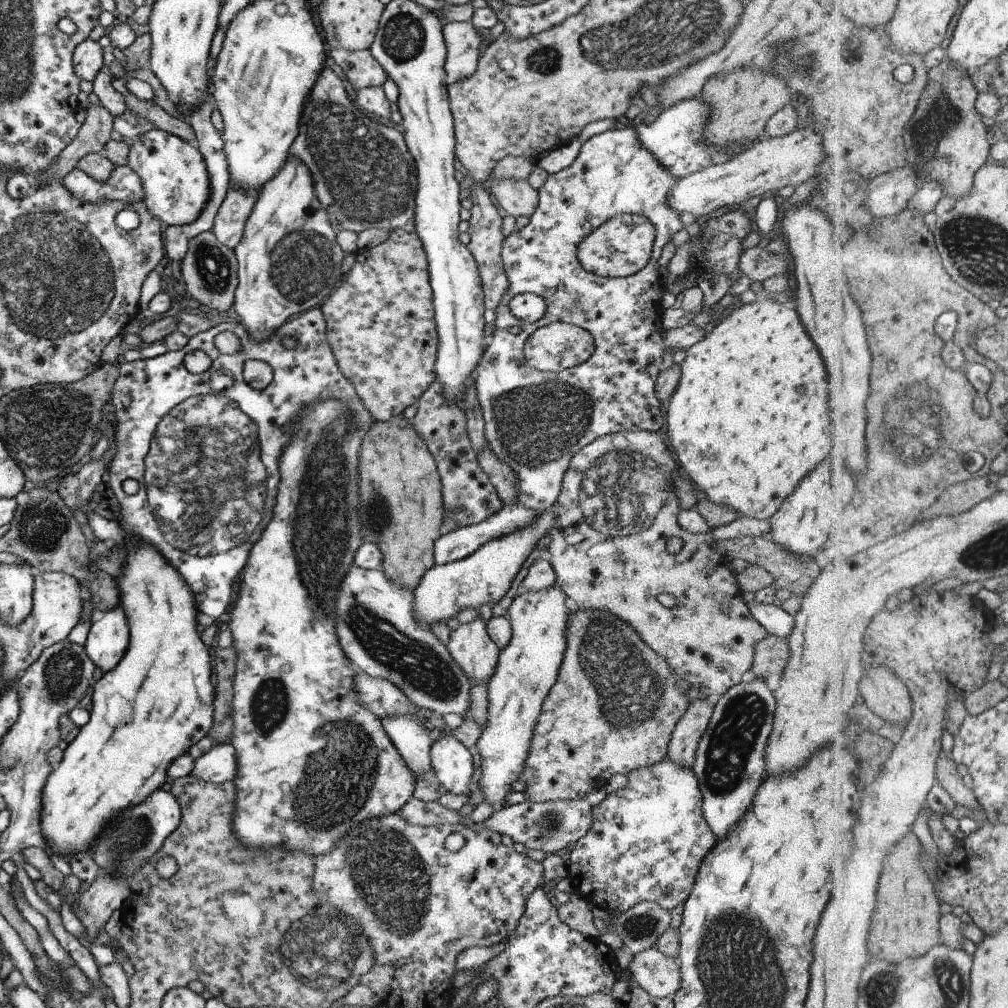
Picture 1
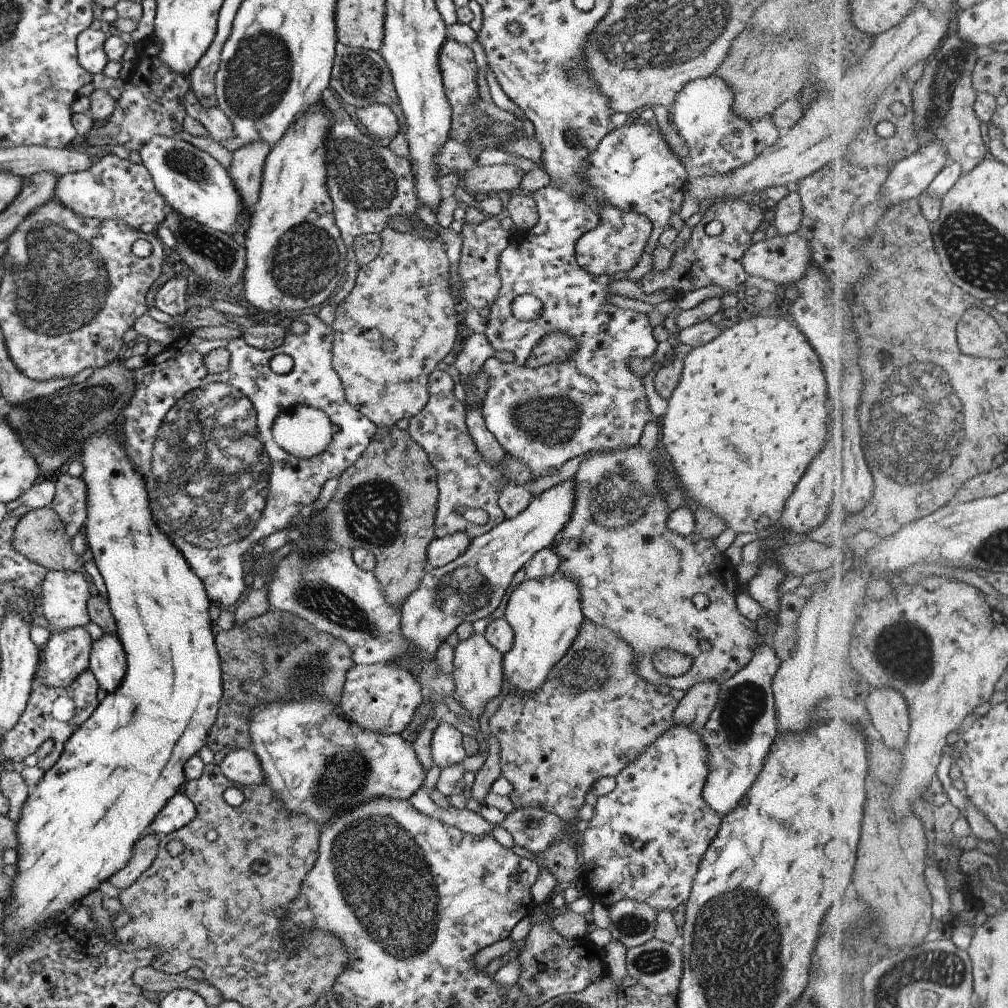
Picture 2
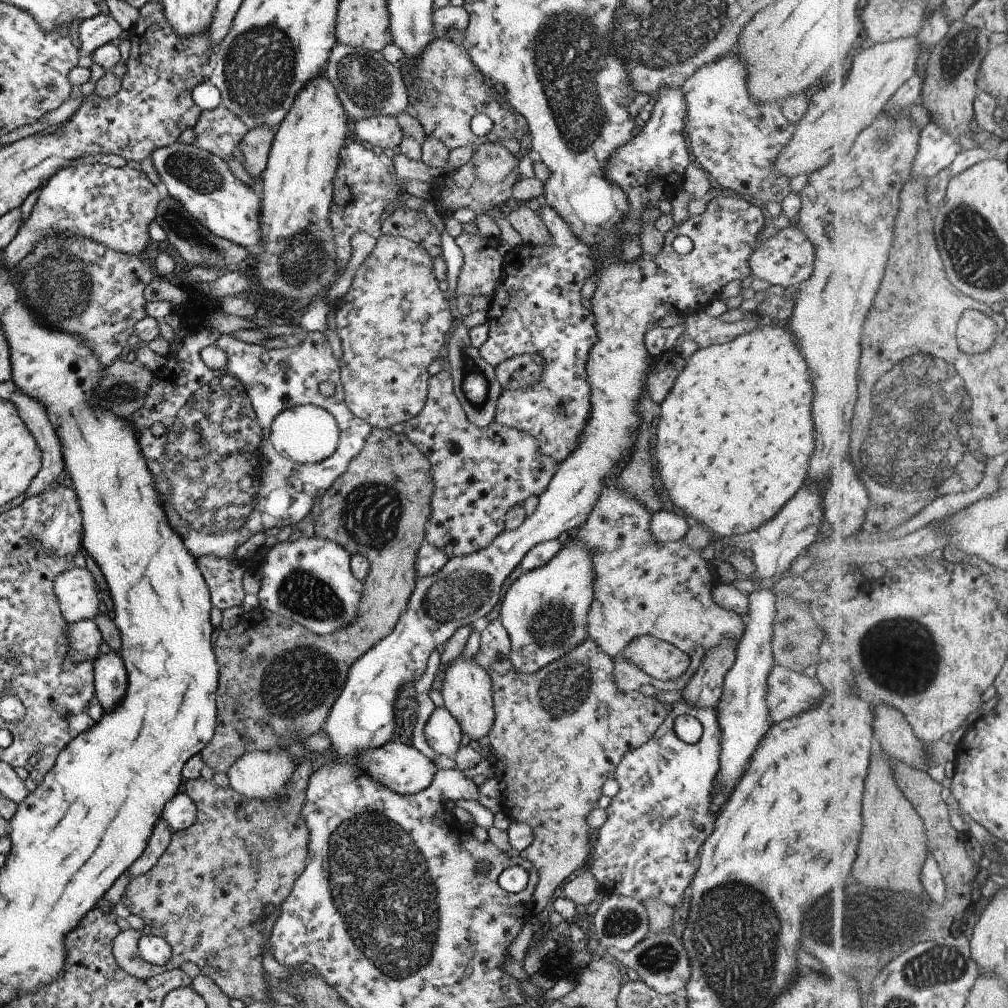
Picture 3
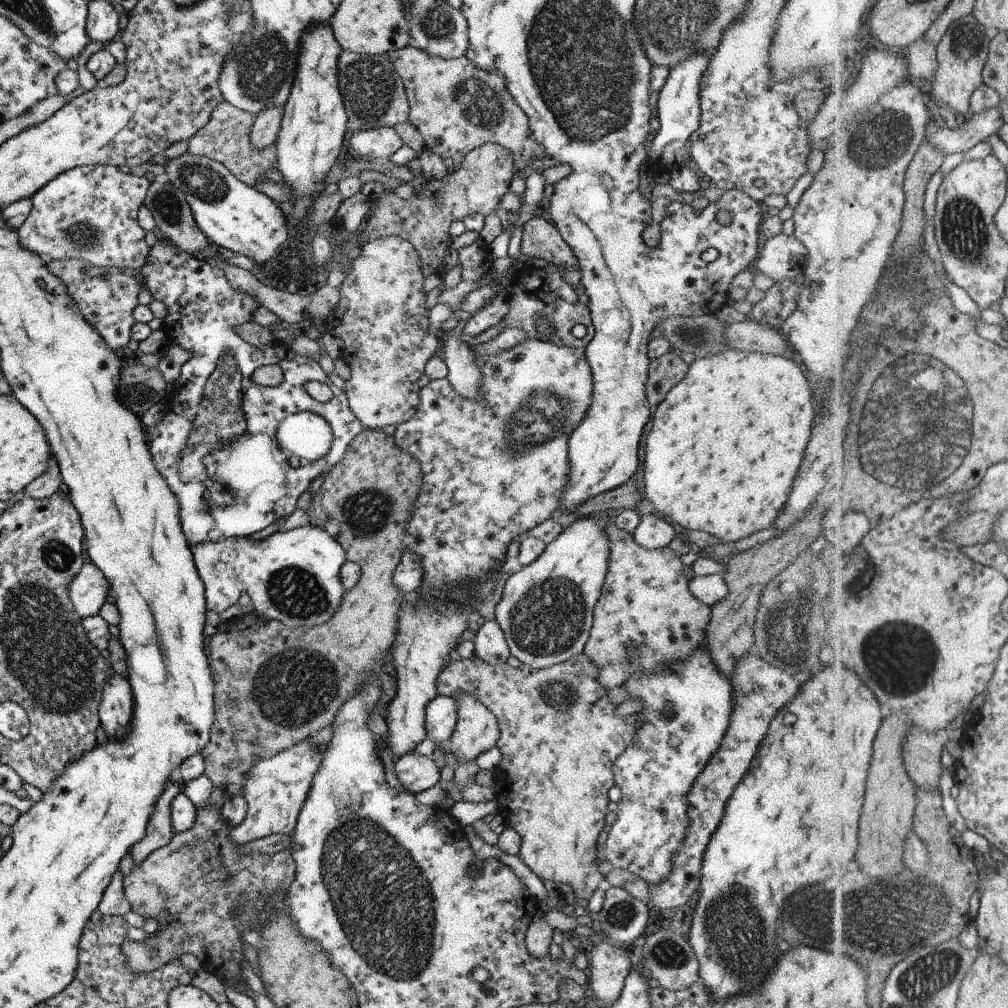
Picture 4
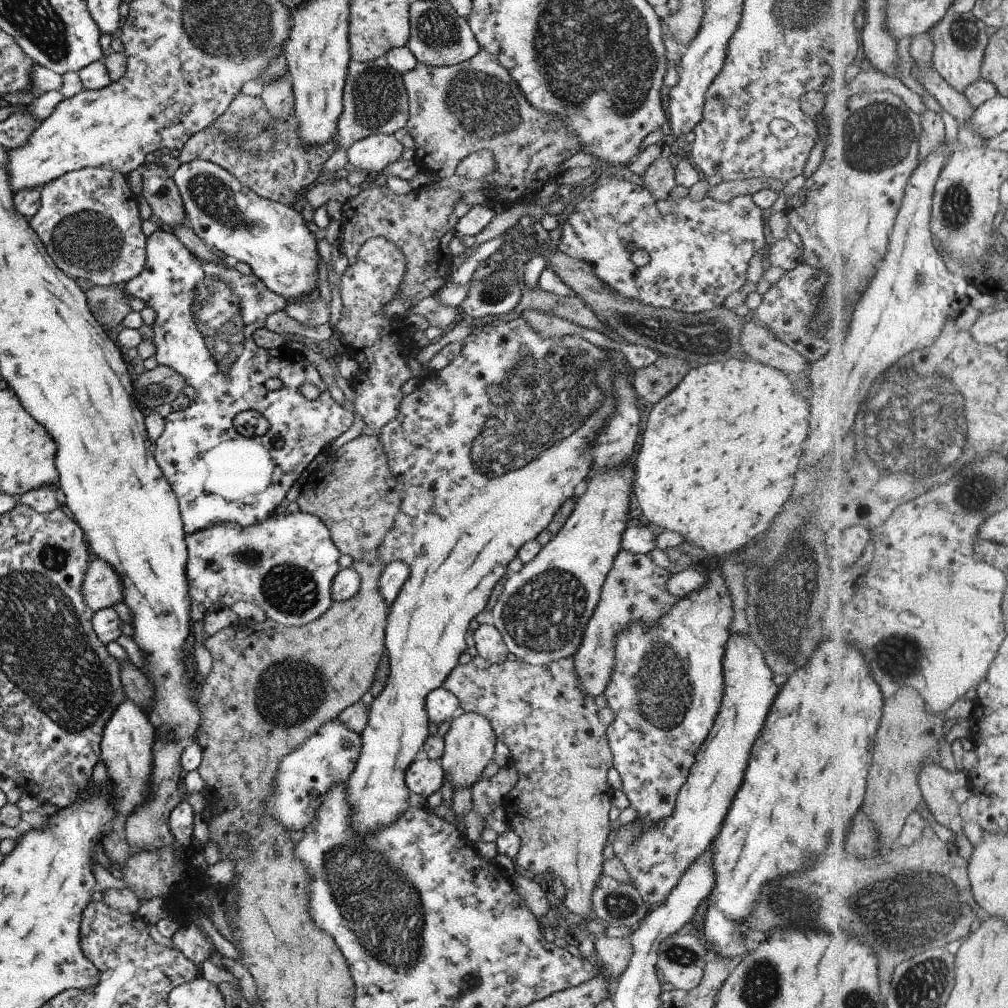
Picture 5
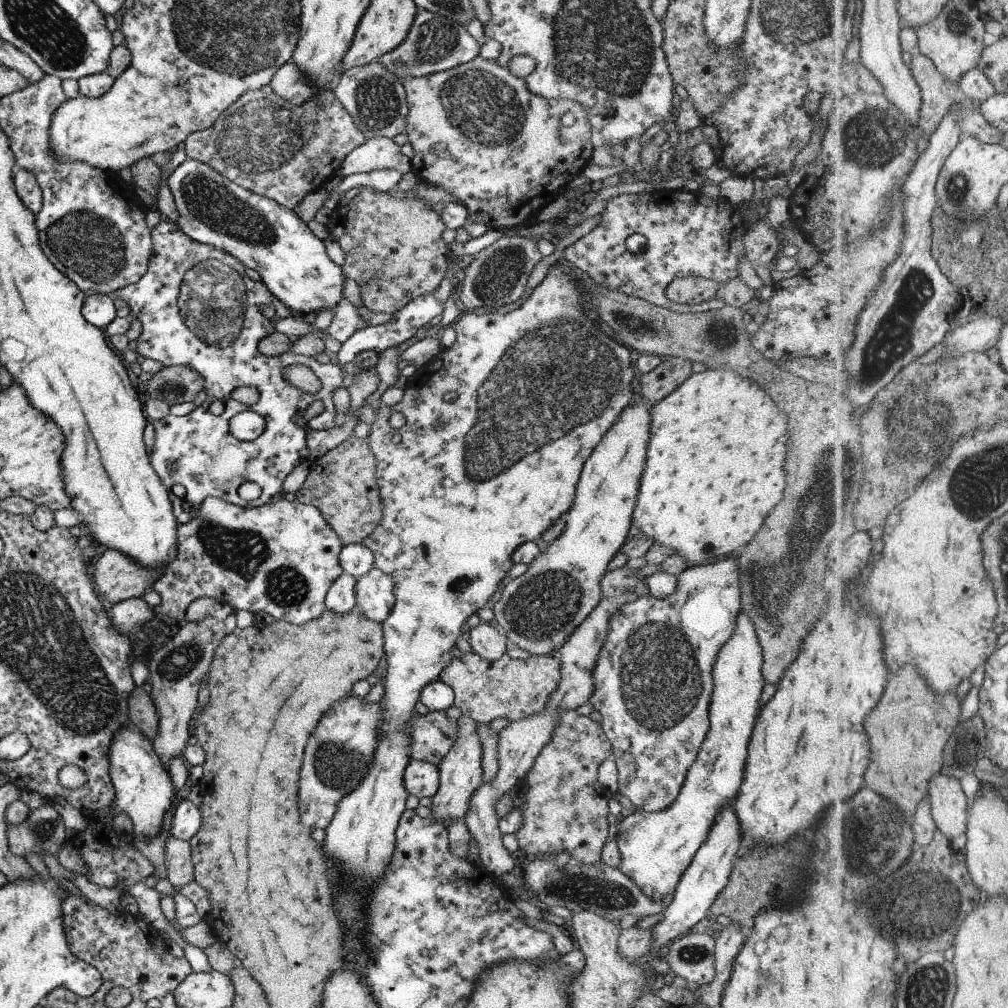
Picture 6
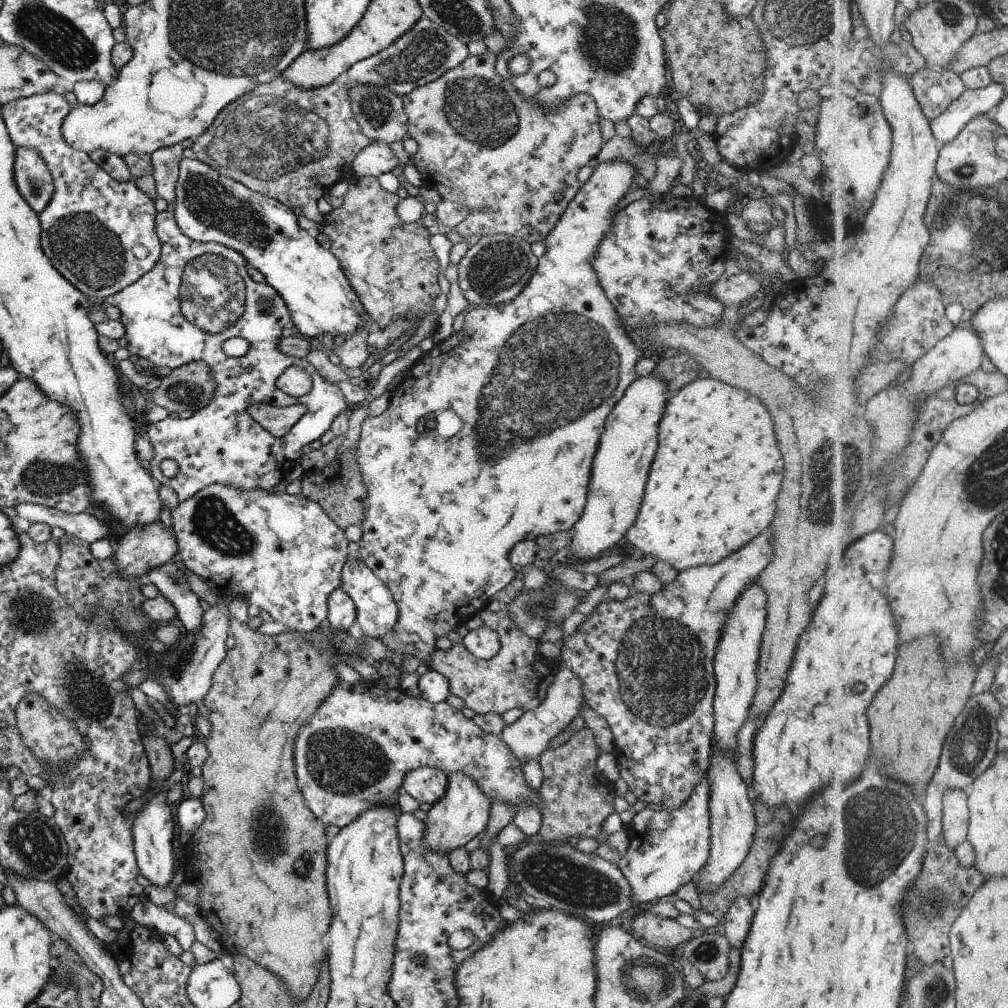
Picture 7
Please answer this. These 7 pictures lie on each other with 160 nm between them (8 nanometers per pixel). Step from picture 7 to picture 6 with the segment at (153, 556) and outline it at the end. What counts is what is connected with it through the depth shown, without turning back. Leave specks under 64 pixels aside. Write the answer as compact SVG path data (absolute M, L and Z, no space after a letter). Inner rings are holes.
M113 549L100 550L94 564L93 588L107 603L138 597L160 575L155 569L140 567L138 562Z

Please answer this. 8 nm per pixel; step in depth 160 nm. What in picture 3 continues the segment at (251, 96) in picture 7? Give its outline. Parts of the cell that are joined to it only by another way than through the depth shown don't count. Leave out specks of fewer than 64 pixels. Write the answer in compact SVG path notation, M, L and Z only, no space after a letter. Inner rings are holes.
M222 104L201 111L192 131L194 144L201 150L227 161L233 158L231 150L240 143L249 128Z

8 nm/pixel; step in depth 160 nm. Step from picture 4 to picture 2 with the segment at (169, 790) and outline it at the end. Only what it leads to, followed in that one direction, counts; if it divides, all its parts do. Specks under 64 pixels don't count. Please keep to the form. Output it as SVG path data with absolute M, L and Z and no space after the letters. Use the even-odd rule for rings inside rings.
M143 834L139 840L135 841L131 858L127 864L119 869L119 872L111 875L108 881L119 890L133 884L141 876L141 873L151 866L157 854L158 839L159 837L154 834Z

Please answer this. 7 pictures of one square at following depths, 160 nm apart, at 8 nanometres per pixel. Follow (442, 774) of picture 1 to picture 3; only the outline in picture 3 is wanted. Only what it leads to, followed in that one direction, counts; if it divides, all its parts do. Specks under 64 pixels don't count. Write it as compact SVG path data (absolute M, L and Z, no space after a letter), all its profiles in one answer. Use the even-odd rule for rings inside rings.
M435 707L423 726L423 734L425 742L436 755L449 757L459 748L462 732L445 707Z

